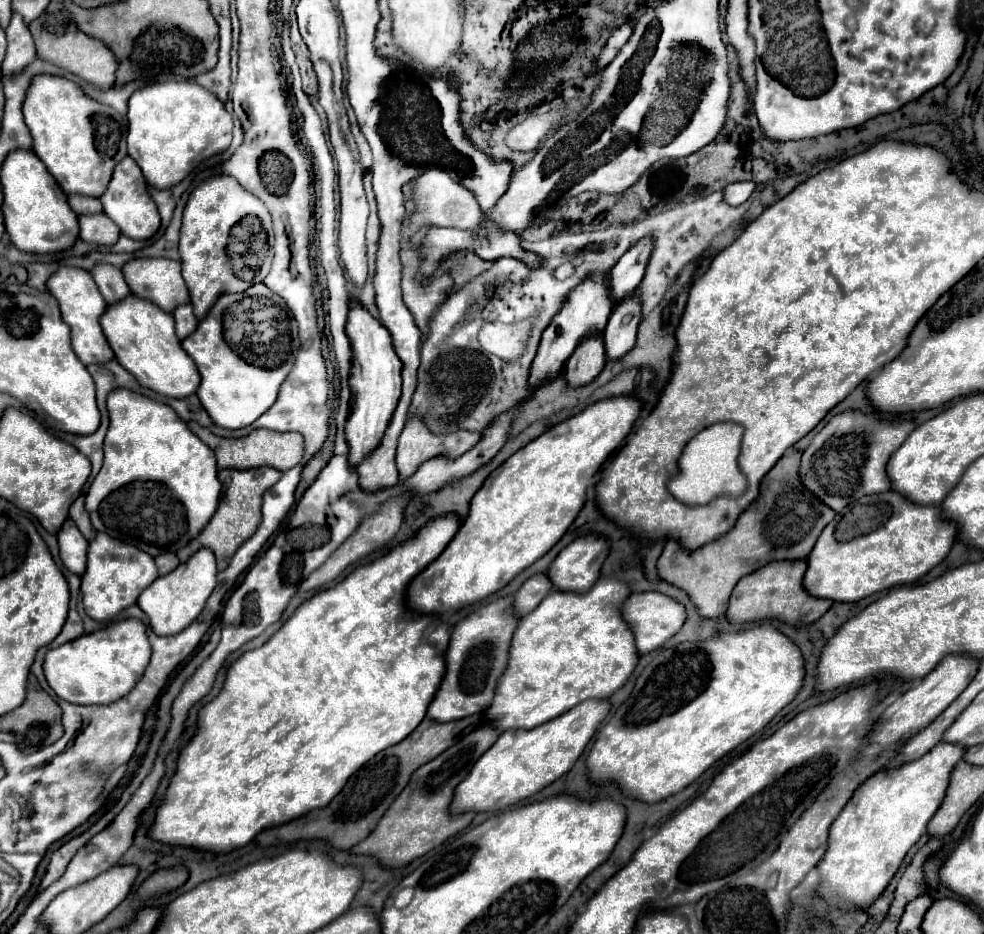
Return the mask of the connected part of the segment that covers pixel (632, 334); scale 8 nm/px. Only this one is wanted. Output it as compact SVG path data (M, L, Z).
M636 295L626 299L626 303L618 303L612 309L608 325L602 333L606 357L616 361L624 357L636 343L636 327L640 323L640 305L636 303Z

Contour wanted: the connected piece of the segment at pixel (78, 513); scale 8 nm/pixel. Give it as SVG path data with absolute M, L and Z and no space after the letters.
M80 495L80 497L72 503L72 507L70 507L70 517L74 519L74 523L78 525L78 529L82 531L82 535L86 535L88 541L92 541L92 539L96 537L96 531L94 531L94 527L92 527L92 523L90 523L90 515L88 515L88 511L84 509L84 495Z

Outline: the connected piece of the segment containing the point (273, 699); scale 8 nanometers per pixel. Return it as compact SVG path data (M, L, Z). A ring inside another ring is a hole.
M446 515L446 517L438 517L438 519L430 521L424 529L420 529L420 533L414 539L394 547L386 557L376 559L372 565L358 567L346 579L342 579L338 585L334 585L326 591L320 591L314 597L310 597L308 601L304 601L294 611L294 615L270 637L268 643L264 643L258 649L246 651L236 663L230 665L222 691L218 693L218 697L214 697L208 705L204 705L198 711L196 731L190 737L190 741L180 749L180 755L176 759L176 771L170 777L170 783L166 787L164 801L158 805L154 823L146 833L152 841L164 843L164 845L194 847L194 849L210 851L210 853L230 853L234 849L240 849L240 847L248 845L264 829L278 827L286 821L294 821L294 819L306 815L308 811L326 807L326 803L330 803L330 799L334 799L334 795L338 795L338 791L344 787L346 779L360 765L370 761L376 753L384 751L386 747L400 743L402 739L406 739L406 735L410 735L410 731L414 731L414 727L418 727L418 723L426 717L426 709L430 705L430 699L434 697L434 691L438 689L438 683L442 681L444 653L446 653L446 643L450 639L450 633L448 633L446 623L440 623L428 615L422 617L422 615L410 613L404 605L404 593L406 593L408 583L444 551L444 547L456 535L458 525L460 525L460 519L456 515Z

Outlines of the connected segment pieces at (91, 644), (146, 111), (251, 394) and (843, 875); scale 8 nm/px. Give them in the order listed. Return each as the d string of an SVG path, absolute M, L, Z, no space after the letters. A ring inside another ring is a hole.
M122 619L46 653L44 675L58 697L78 705L106 705L128 695L150 663L152 649L142 619Z
M160 81L136 89L128 101L128 121L128 155L154 187L172 187L180 183L198 161L226 151L232 141L232 117L224 109L224 103L194 81Z
M264 283L252 285L244 293L220 295L196 331L182 341L202 377L200 393L196 391L196 395L220 427L240 429L254 423L272 407L282 381L294 367L296 349L300 347L296 321L288 309L272 301L282 299ZM228 309L232 309L232 321L226 321Z
M940 741L916 761L876 771L854 791L832 823L828 851L818 863L820 891L830 905L868 905L886 889L906 851L920 839L928 821L938 811L950 783L950 773L964 753L966 747L960 743Z

